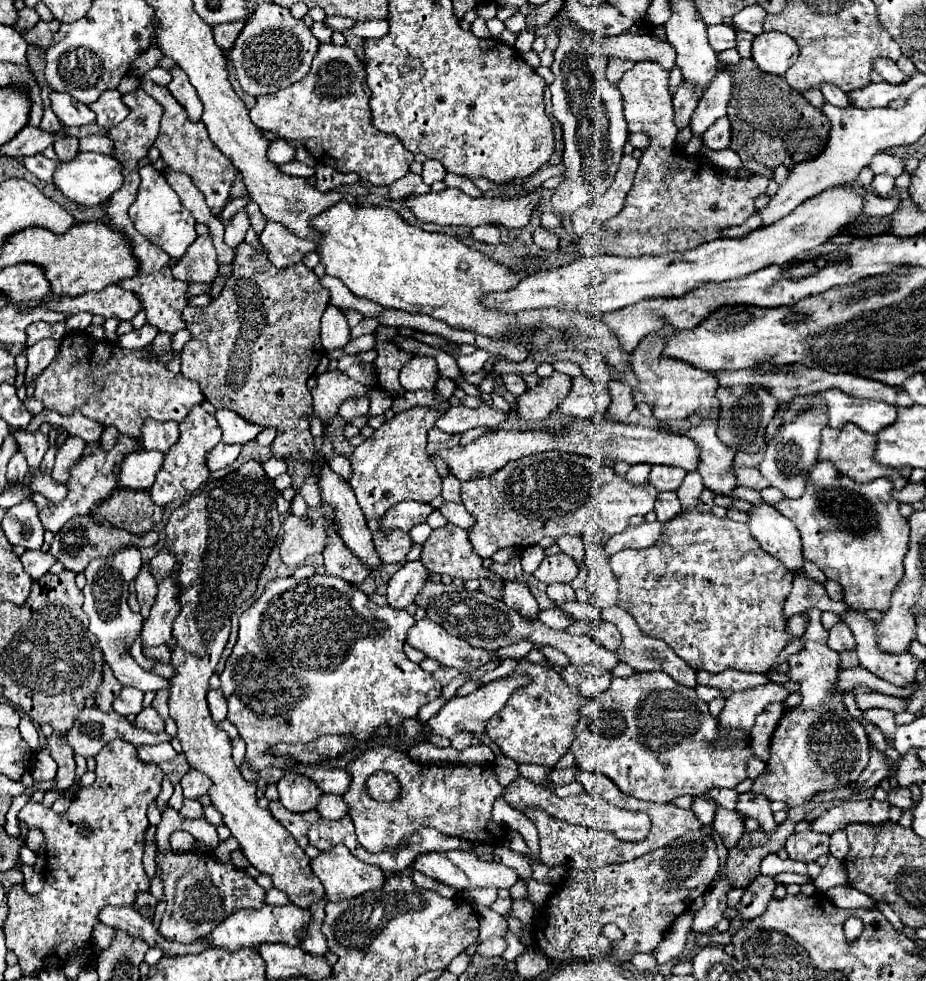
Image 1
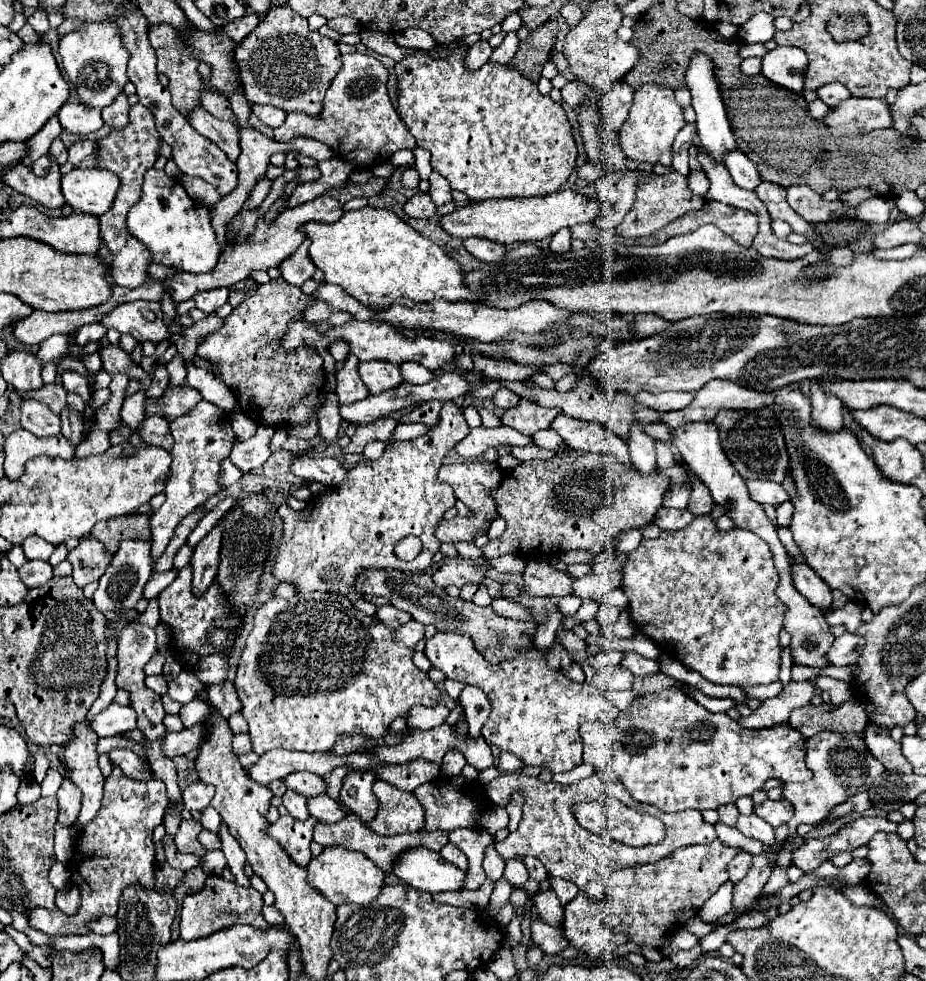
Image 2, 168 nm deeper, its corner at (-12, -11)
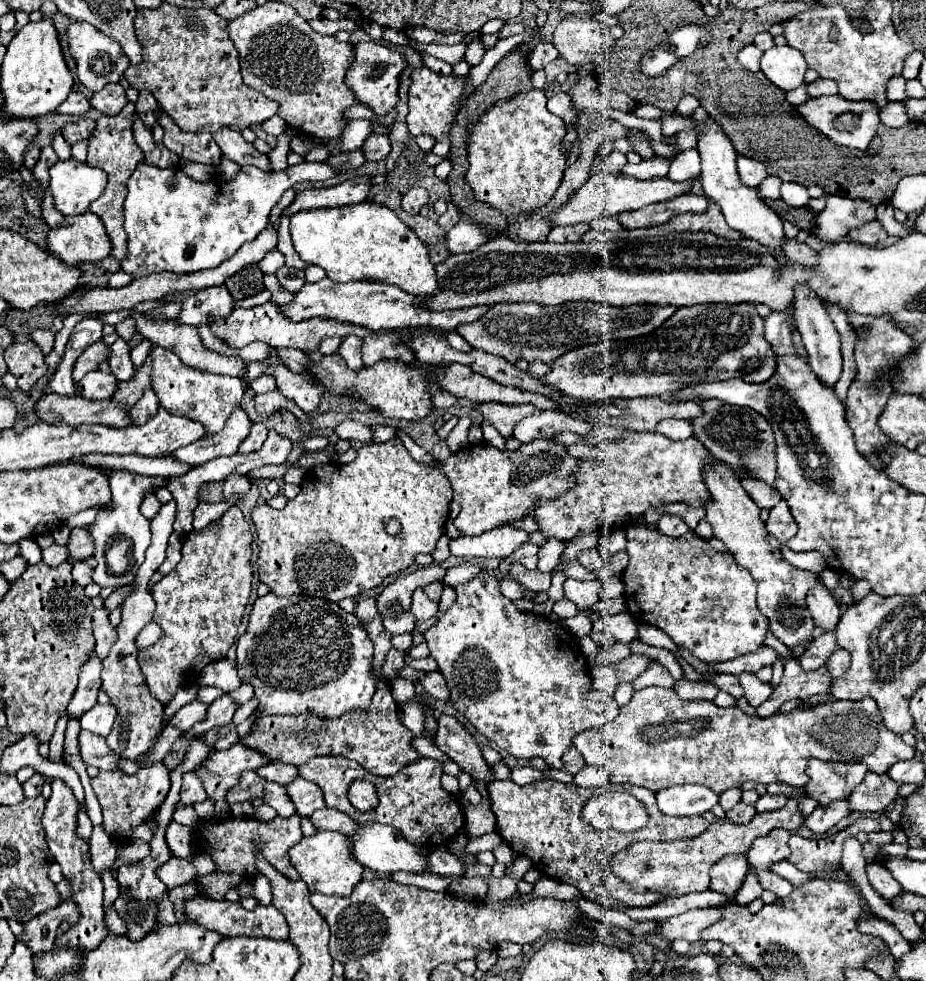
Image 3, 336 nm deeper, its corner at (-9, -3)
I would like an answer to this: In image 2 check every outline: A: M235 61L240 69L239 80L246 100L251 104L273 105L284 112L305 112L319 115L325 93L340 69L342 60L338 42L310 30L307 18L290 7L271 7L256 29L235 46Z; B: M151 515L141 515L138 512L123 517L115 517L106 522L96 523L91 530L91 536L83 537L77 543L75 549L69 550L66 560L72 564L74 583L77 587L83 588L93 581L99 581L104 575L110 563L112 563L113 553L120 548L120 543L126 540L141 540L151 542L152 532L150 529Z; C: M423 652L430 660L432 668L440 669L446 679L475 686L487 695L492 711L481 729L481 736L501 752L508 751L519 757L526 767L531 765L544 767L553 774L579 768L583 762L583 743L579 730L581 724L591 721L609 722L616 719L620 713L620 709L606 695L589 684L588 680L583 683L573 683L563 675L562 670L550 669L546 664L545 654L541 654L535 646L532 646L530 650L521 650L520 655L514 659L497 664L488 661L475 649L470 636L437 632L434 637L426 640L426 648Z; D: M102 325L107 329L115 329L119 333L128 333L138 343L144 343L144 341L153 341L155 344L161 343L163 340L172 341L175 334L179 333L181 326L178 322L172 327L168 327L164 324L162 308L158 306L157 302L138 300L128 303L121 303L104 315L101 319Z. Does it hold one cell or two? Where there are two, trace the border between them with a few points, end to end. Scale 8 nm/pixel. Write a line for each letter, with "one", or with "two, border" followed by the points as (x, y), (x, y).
A: one
B: two, border (90, 536), (94, 536), (112, 553)
C: one
D: one

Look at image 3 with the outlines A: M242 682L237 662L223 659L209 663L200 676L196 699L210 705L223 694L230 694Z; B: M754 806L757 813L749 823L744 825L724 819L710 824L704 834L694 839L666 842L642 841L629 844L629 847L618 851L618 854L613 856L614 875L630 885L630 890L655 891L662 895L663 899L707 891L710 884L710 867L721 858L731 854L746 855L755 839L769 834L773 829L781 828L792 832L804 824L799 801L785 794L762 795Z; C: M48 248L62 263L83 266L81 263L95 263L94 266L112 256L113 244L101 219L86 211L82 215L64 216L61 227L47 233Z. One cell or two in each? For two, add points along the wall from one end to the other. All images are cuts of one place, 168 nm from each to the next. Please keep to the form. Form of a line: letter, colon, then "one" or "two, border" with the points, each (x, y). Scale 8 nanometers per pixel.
A: two, border (199, 686), (214, 685), (224, 693)
B: two, border (788, 797), (781, 808), (757, 812)
C: one

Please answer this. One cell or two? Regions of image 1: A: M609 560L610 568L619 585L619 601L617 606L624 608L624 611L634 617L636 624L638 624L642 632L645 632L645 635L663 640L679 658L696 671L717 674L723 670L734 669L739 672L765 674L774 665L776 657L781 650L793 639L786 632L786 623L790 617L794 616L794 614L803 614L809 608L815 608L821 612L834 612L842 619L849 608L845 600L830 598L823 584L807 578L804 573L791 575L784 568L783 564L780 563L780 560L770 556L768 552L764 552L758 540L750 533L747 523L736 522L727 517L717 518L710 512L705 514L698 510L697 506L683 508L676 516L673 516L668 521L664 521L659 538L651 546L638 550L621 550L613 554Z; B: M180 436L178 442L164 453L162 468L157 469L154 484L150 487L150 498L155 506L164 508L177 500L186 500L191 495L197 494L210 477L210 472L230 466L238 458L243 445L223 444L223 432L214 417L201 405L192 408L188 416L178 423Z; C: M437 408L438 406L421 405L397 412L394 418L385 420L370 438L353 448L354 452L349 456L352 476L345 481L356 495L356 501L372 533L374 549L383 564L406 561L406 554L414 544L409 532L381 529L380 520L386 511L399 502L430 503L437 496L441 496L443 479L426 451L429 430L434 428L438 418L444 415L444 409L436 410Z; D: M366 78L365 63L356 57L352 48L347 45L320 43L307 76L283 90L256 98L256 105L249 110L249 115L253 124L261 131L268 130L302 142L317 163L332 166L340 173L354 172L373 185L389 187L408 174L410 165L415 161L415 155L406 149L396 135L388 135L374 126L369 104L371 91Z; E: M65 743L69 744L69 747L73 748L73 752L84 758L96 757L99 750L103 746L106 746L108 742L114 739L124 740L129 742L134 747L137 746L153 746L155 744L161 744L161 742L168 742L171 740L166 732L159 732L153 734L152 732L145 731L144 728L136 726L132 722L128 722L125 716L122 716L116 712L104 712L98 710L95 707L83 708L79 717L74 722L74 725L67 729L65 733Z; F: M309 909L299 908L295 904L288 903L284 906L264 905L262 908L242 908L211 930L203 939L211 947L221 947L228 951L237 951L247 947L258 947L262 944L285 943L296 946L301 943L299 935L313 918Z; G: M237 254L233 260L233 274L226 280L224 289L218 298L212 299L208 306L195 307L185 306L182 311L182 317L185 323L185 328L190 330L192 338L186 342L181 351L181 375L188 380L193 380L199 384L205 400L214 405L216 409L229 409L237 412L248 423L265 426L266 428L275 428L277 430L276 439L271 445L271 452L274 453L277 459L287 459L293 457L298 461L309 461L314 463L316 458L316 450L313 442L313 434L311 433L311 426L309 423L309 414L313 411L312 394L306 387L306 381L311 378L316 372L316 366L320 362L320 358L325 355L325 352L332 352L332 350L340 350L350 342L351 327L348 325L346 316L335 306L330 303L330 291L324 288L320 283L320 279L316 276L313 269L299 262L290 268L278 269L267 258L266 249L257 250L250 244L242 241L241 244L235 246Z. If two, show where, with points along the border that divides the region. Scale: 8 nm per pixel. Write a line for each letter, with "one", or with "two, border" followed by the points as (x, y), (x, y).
A: two, border (793, 575), (791, 589), (782, 604), (782, 617), (786, 621)
B: two, border (220, 440), (207, 454), (204, 461), (210, 471)
C: one
D: one
E: one
F: one
G: two, border (329, 304), (323, 311), (319, 324), (319, 340), (325, 351)

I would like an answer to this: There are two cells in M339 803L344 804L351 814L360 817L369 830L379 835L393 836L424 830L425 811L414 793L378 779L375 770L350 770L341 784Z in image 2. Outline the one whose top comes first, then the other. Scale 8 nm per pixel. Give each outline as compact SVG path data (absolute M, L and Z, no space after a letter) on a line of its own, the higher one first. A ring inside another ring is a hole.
M350 770L345 775L339 792L339 803L357 815L365 825L370 824L377 815L377 799L372 792L378 780L375 770Z
M382 779L374 782L377 815L367 824L369 830L383 836L424 830L424 808L413 792L398 789Z

